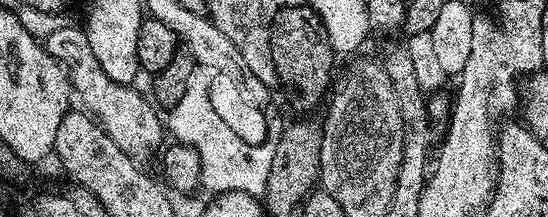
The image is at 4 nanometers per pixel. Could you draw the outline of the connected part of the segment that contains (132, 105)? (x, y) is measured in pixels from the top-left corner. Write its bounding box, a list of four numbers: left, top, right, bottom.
[43,26,163,158]

